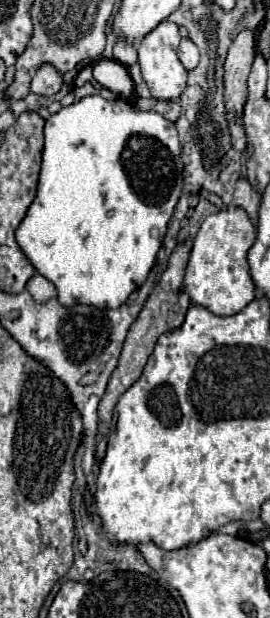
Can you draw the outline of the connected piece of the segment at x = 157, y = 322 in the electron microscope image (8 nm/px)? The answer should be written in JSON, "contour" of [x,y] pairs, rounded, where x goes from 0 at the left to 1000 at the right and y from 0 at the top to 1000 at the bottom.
{"contour":[[[659,395],[652,398],[652,405],[630,414],[630,427],[622,427],[615,440],[600,443],[585,463],[563,469],[541,495],[526,498],[511,518],[489,524],[489,531],[481,531],[481,537],[467,544],[459,563],[452,563],[452,573],[444,573],[444,586],[437,586],[430,599],[415,602],[415,612],[400,618],[400,628],[393,628],[393,638],[378,641],[370,657],[363,657],[363,673],[370,673],[363,706],[356,706],[356,741],[363,744],[378,744],[385,735],[393,735],[400,702],[407,702],[407,689],[415,689],[415,670],[422,670],[422,657],[430,657],[437,644],[519,612],[519,605],[526,605],[526,599],[533,599],[533,592],[548,586],[548,576],[563,573],[563,566],[578,560],[585,544],[674,528],[674,518],[681,518],[689,502],[704,495],[704,482],[681,472],[681,460],[674,460],[681,437],[689,437],[689,427],[696,427],[696,411],[704,411],[704,405],[696,405],[689,395]]]}

